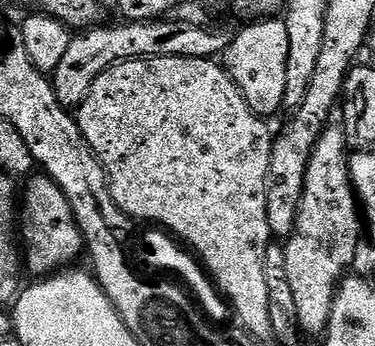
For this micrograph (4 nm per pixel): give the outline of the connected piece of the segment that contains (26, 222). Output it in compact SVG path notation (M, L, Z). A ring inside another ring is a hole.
M43 173L31 176L22 187L22 198L18 203L18 235L22 243L22 263L32 277L47 277L67 268L85 250L80 226L58 185ZM28 183L28 184L26 184ZM24 193L24 195L23 195ZM24 197L24 200L23 200Z

